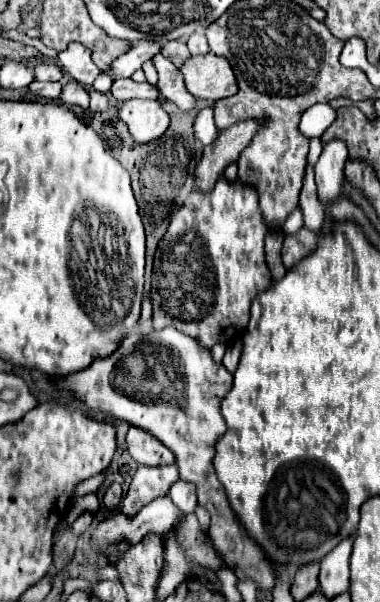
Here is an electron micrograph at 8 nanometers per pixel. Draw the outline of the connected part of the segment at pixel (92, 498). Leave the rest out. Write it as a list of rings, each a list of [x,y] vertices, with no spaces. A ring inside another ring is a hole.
[[[90,493],[90,495],[82,497],[82,499],[76,499],[74,501],[74,511],[76,511],[76,515],[80,515],[82,511],[96,513],[98,511],[98,497],[96,497],[96,493]]]

